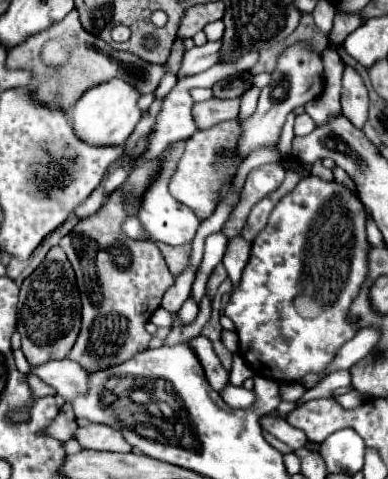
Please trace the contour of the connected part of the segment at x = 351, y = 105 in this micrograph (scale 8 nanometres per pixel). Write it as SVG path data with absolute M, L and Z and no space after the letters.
M345 67L341 89L341 111L357 129L363 129L367 121L367 105L369 105L367 89L361 77L351 67Z

